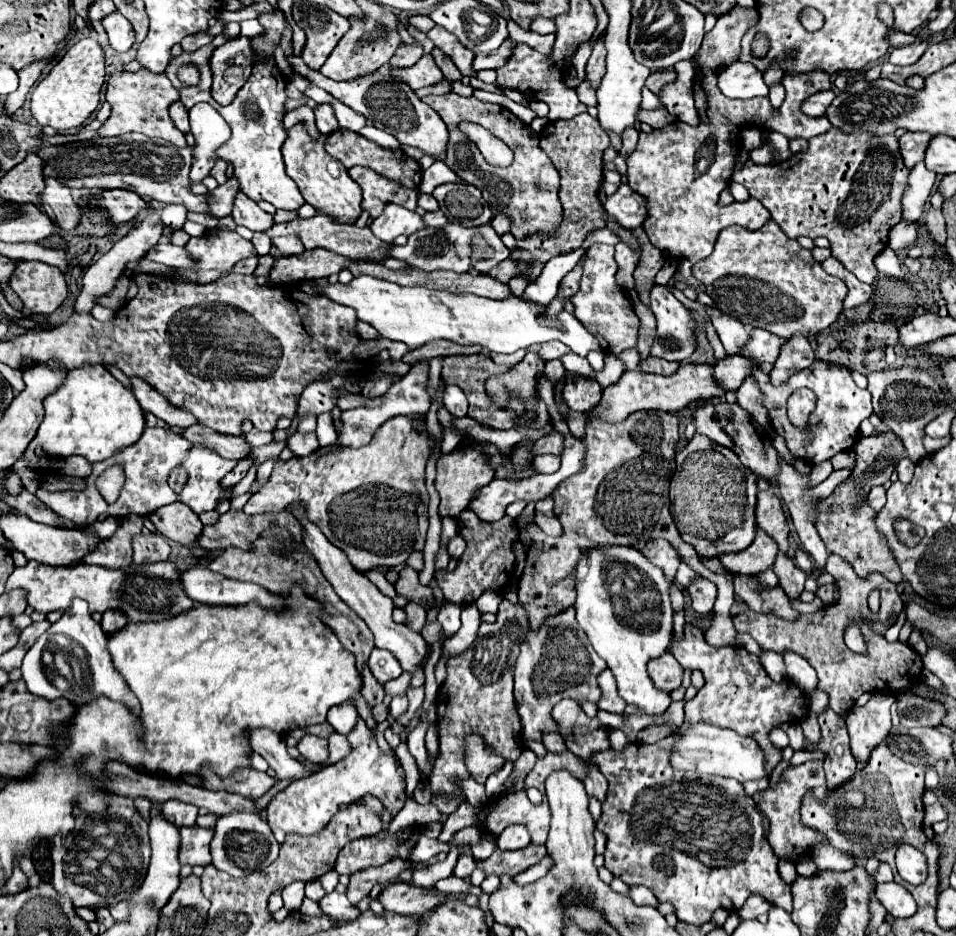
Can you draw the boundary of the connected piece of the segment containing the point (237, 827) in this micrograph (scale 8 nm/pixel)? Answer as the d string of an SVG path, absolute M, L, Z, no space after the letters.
M233 813L233 815L223 815L217 819L215 825L215 835L211 841L211 855L213 855L213 865L233 877L245 877L251 875L253 871L259 871L267 865L271 865L277 855L279 855L279 843L273 837L273 831L269 829L267 821L261 819L259 815L249 815L249 813Z

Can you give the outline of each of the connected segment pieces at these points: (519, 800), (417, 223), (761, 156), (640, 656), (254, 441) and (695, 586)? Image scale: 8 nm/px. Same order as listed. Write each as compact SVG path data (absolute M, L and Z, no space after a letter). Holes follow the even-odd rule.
M525 783L521 791L507 793L503 799L491 799L487 803L483 829L493 835L501 835L505 827L521 823L531 833L533 843L543 845L549 833L549 803L543 799L541 805L533 805L525 793L529 787L537 787L541 793L545 793L545 783Z
M387 205L383 215L379 215L371 225L375 237L387 243L395 241L395 237L399 235L413 235L415 231L423 227L427 225L419 213L399 207L399 205Z
M763 129L763 147L749 151L749 161L751 163L759 163L759 165L767 165L771 161L771 149L769 149L769 129Z
M611 545L611 547L593 547L589 551L583 553L583 557L577 561L575 565L575 587L577 587L577 601L575 601L575 609L577 609L577 623L581 625L581 629L585 631L585 635L589 637L593 649L597 651L597 655L601 659L607 661L607 667L613 671L615 679L617 679L617 687L619 687L619 695L633 705L639 705L647 715L655 715L655 713L663 713L671 699L669 693L663 693L659 689L653 687L649 675L647 675L647 663L651 657L659 657L669 649L669 643L673 639L673 607L671 607L671 581L663 575L663 571L659 567L653 567L653 563L649 563L649 559L645 559L645 555L641 555L639 549L635 547L625 547L625 545ZM609 561L623 561L625 565L635 565L639 571L645 571L645 575L653 581L653 587L659 591L661 597L657 597L659 601L645 601L645 607L629 607L629 603L615 603L607 583L603 581L603 569L607 567Z
M253 429L253 431L245 433L245 441L249 441L249 443L251 443L251 447L267 445L267 443L271 443L271 439L273 439L273 435L271 435L271 433L261 433L261 431L257 431L257 429Z
M697 579L697 583L691 583L687 587L687 591L691 595L691 605L699 615L711 613L717 597L717 587L709 579Z

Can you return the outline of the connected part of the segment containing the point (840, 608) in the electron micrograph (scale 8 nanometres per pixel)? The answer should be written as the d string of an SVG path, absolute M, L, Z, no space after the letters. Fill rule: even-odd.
M829 555L825 569L831 571L831 575L835 577L835 585L841 591L841 599L839 599L839 603L827 605L823 609L823 619L803 619L803 613L801 613L795 621L785 621L773 613L765 615L765 613L747 609L745 613L739 613L733 617L733 625L739 633L751 635L765 651L777 651L781 655L787 651L793 651L793 653L801 655L803 659L807 659L809 665L817 671L817 677L819 677L817 689L827 691L831 697L829 707L837 715L845 717L845 713L855 705L859 695L865 691L899 693L899 691L905 691L905 689L917 685L921 679L923 661L911 647L907 647L899 641L887 643L887 639L883 635L875 633L869 625L865 627L861 621L861 615L871 617L871 611L867 609L867 595L875 587L881 589L881 609L877 615L873 615L875 621L885 623L891 617L895 617L897 611L903 609L901 607L903 599L893 583L889 583L883 575L877 575L877 571L873 575L867 575L865 579L857 579L853 567L849 567L849 563L845 563L845 559L841 559L839 555ZM849 619L855 619L861 625L861 631L867 641L865 655L853 653L851 649L847 649L843 645L843 631L845 631L845 625Z

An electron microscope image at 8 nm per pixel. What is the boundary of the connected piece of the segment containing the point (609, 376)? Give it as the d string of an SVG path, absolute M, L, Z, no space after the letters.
M607 353L607 357L605 357L605 369L601 373L597 373L595 379L605 389L605 387L617 383L623 373L625 373L625 367L617 361L617 357L613 353Z

